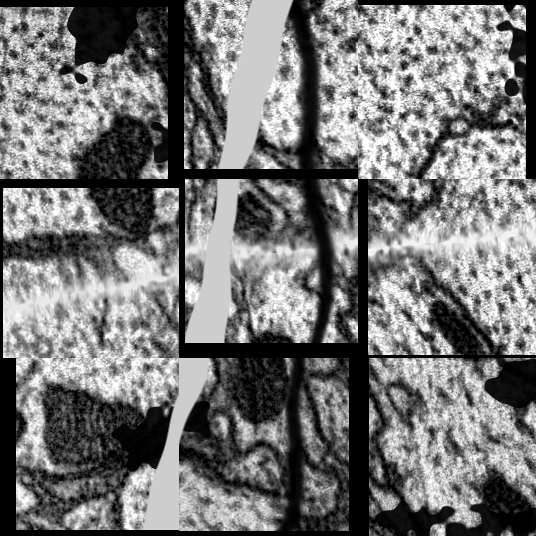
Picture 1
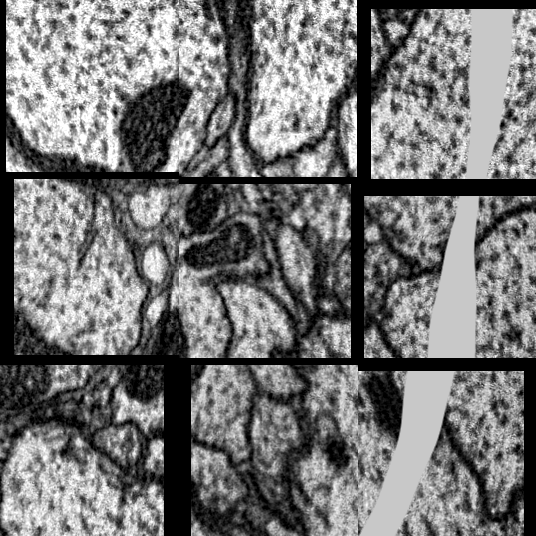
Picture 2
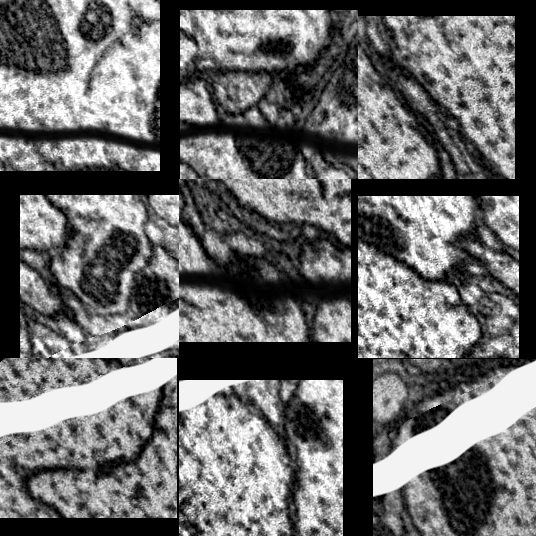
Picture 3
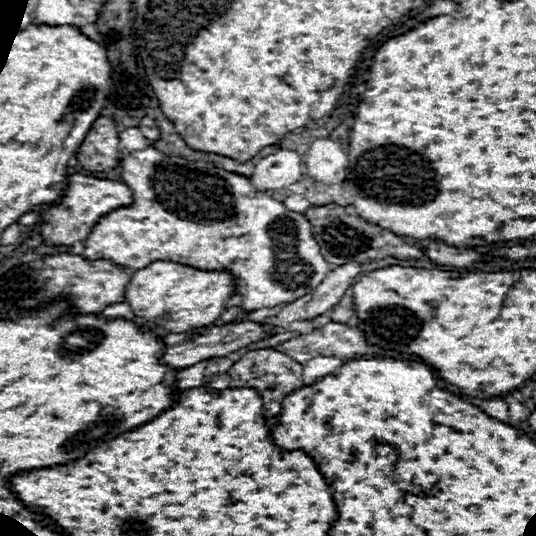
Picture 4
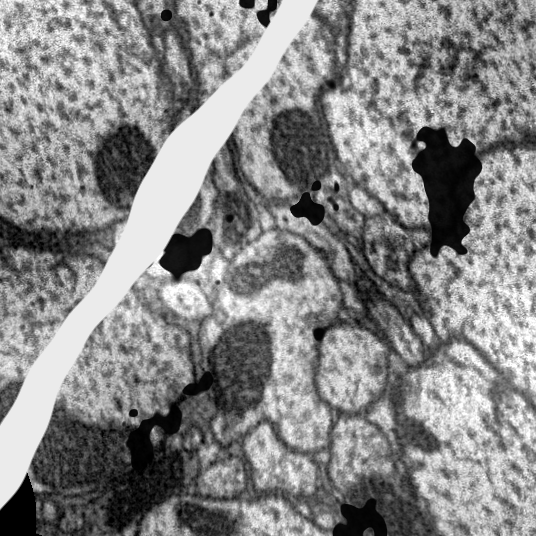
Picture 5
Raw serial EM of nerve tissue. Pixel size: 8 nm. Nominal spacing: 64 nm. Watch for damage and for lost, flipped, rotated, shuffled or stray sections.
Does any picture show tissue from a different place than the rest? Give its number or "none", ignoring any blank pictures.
none

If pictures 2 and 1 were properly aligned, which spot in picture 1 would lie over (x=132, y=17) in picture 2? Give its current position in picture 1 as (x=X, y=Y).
(x=54, y=83)

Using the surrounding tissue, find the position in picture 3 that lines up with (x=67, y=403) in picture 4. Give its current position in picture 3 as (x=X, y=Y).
(x=195, y=325)

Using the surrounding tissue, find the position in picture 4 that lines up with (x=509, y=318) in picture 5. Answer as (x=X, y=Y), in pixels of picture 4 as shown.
(x=161, y=463)

